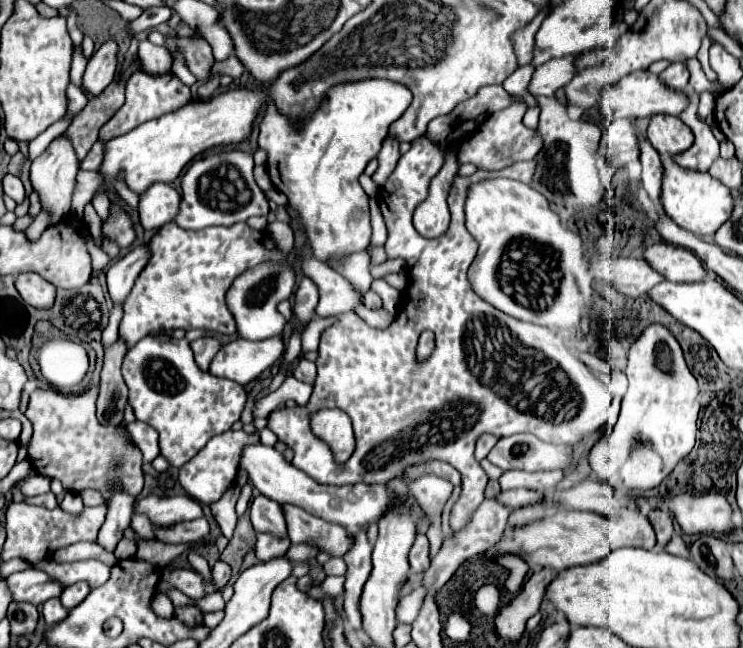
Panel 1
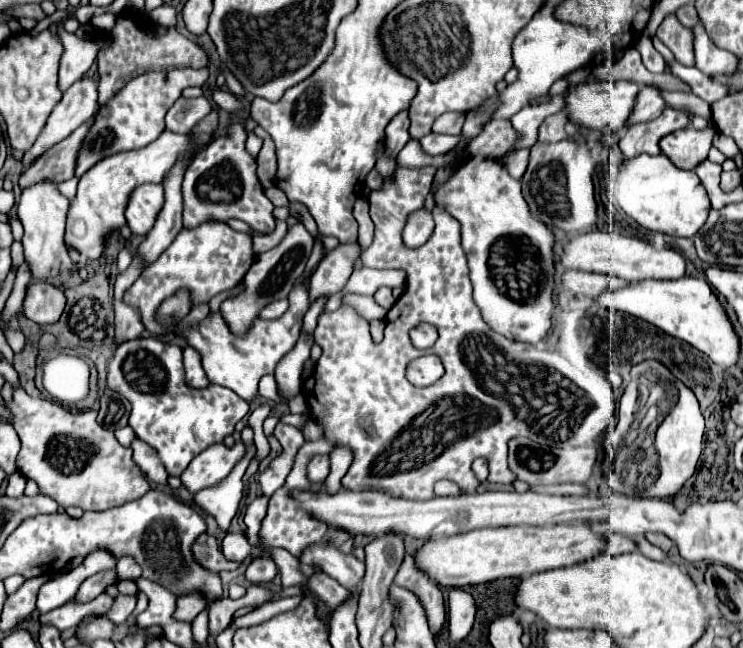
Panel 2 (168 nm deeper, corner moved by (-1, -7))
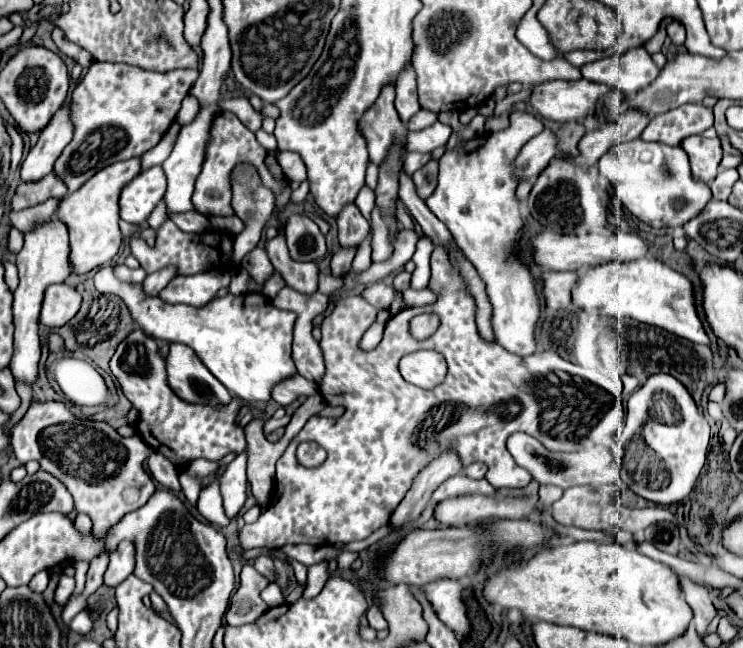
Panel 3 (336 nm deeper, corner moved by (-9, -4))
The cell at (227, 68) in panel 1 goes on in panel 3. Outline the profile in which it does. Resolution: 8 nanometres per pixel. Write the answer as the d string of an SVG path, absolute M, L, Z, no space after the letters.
M94 62L72 92L74 138L56 160L54 172L74 192L104 166L142 156L162 140L196 78L198 70L190 68L150 72L128 64Z

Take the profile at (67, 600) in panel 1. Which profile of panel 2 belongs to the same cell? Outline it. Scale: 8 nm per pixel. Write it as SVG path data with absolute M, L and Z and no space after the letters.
M114 569L98 571L98 573L94 573L92 577L88 577L88 579L80 585L80 589L78 589L78 593L76 593L76 601L78 601L78 603L86 603L86 601L102 595L102 593L104 593L110 585L114 585L114 583L116 583L116 571L114 571Z

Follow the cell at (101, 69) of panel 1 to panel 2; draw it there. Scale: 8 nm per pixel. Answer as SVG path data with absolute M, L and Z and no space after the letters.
M94 79L76 81L52 109L36 143L24 151L22 167L30 167L34 159L42 157L56 143L64 141L74 129L86 123L98 111L98 85Z

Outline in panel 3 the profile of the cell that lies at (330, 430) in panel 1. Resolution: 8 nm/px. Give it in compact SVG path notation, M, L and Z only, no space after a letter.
M322 560L322 562L318 562L318 564L312 564L312 566L308 568L308 584L306 584L304 596L306 596L306 598L316 596L316 594L322 590L322 586L326 584L328 576L330 576L328 560Z

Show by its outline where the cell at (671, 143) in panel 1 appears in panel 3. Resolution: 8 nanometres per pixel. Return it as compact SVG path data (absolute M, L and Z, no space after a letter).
M690 136L690 138L682 140L680 146L690 158L692 174L704 182L714 180L714 176L718 174L720 158L722 158L720 140L718 138L708 140L704 136Z

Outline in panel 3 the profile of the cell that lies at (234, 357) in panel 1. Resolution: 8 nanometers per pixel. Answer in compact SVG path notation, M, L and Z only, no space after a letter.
M108 264L94 274L94 282L102 294L118 294L130 308L132 318L150 336L190 346L204 366L230 390L230 394L246 400L248 404L268 402L272 386L296 374L296 366L292 362L292 332L298 316L296 312L274 308L264 294L226 294L224 298L214 298L202 308L186 304L172 306L160 298L150 300L142 292L140 284L132 286L116 280L112 266Z

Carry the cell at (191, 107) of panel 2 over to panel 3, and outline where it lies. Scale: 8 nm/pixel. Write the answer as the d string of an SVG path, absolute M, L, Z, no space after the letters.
M174 120L174 124L170 126L168 134L164 136L164 140L162 140L158 146L154 146L150 152L146 152L146 154L142 156L142 168L150 168L150 166L156 166L156 164L162 164L162 162L170 156L170 150L172 150L172 146L174 146L176 138L178 138L180 128L182 128L180 122Z

